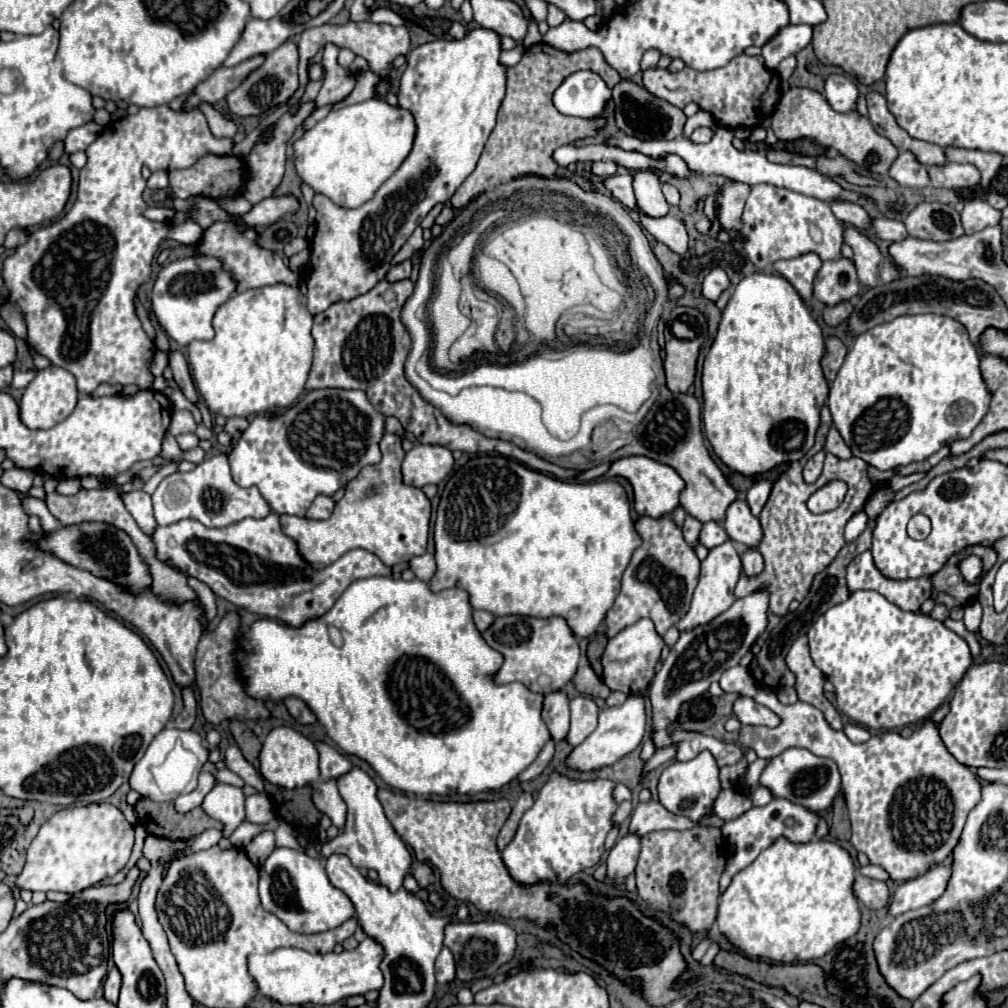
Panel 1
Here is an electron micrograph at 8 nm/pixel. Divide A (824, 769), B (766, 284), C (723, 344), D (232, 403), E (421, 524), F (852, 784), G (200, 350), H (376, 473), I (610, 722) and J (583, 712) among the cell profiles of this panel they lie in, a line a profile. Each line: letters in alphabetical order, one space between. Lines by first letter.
A
B C
D G
E H
F
I
J

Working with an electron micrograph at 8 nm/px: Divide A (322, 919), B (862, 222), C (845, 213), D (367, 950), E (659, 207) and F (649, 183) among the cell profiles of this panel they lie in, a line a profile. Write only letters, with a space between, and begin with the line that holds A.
A
B C
D
E F

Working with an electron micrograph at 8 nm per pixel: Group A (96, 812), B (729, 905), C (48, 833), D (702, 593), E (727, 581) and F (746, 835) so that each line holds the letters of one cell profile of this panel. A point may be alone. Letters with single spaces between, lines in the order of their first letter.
A C
B
D E
F

